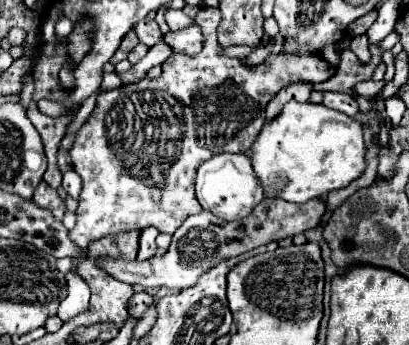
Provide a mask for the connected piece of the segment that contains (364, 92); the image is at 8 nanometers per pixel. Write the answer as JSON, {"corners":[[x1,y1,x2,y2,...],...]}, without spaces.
{"corners":[[384,80,381,81,363,81,361,83,358,83,355,86,355,92,359,96,364,96,366,98,369,98,371,96,376,96,382,91,382,88,386,85,386,82]]}

